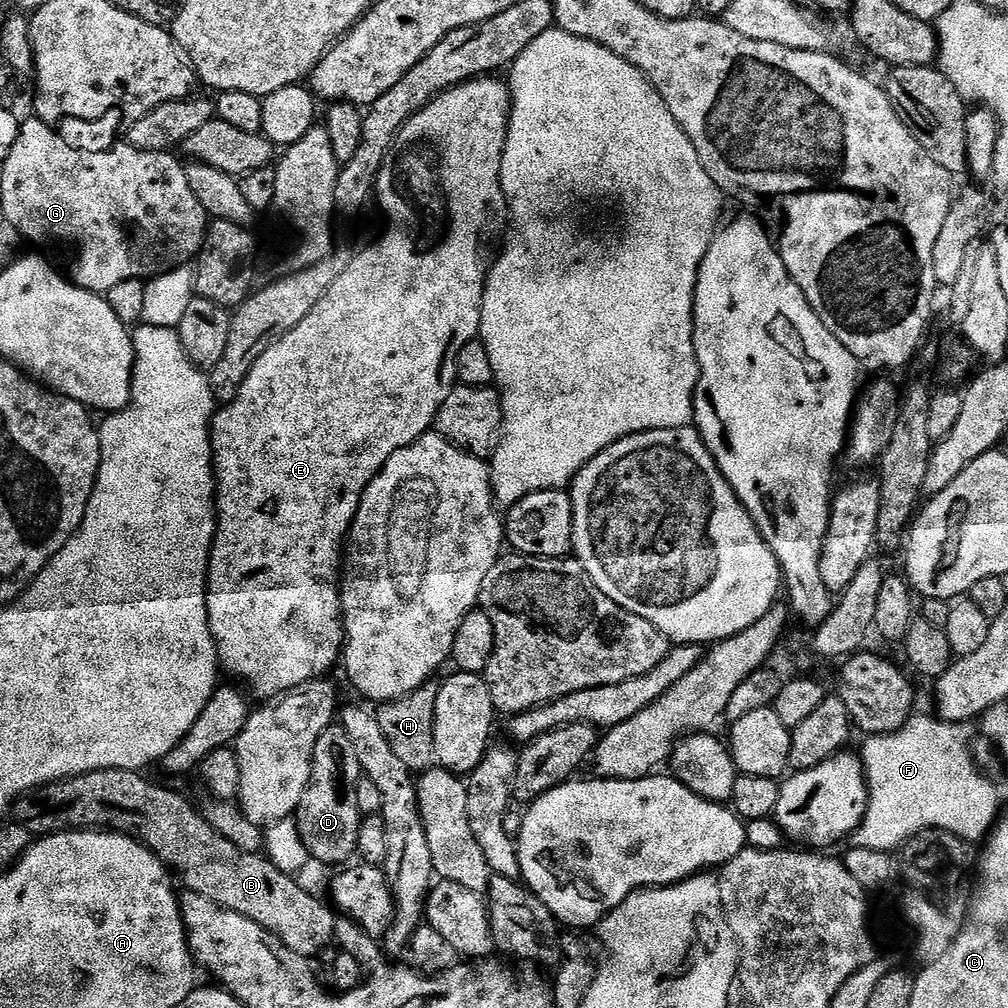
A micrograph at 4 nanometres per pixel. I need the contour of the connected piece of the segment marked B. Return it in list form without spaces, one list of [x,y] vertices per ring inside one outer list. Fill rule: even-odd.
[[[94,770],[81,776],[69,776],[66,780],[55,780],[52,784],[44,784],[33,792],[21,796],[12,806],[11,819],[18,826],[32,832],[33,837],[43,838],[56,836],[60,832],[117,832],[120,836],[128,836],[139,844],[147,846],[165,868],[171,870],[184,883],[183,887],[194,894],[202,894],[202,898],[210,898],[218,906],[226,910],[234,910],[234,914],[242,914],[250,918],[250,922],[258,922],[278,942],[290,946],[294,954],[309,958],[319,957],[335,941],[337,913],[327,903],[324,904],[316,896],[311,896],[295,875],[278,870],[271,860],[263,855],[255,856],[249,852],[238,850],[234,842],[226,842],[222,834],[218,834],[206,822],[203,811],[195,808],[190,801],[171,792],[168,788],[159,788],[151,784],[139,771],[130,770]]]

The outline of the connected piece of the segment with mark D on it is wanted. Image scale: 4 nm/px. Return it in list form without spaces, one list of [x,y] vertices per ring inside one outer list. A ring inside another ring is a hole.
[[[333,722],[326,730],[322,730],[322,738],[318,738],[318,743],[314,746],[310,782],[294,813],[298,834],[313,861],[321,860],[324,864],[344,866],[356,856],[362,819],[358,810],[360,779],[362,773],[358,766],[358,754],[346,735],[346,730],[339,722]]]

